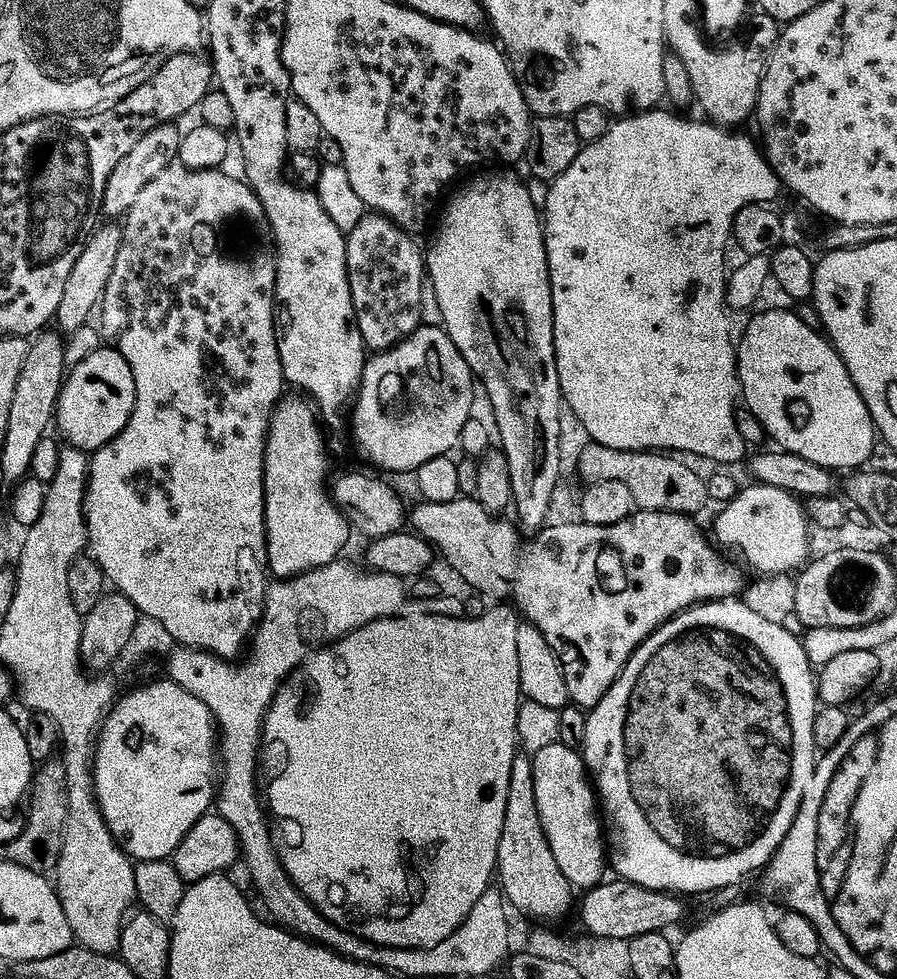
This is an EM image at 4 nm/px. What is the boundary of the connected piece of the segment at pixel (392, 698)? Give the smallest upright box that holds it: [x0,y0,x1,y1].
[260,607,522,950]

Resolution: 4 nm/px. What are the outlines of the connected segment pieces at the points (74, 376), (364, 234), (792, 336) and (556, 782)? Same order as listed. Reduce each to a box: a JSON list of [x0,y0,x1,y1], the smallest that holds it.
[[56,347,136,454],[347,213,426,354],[738,308,878,469],[531,743,606,889]]

